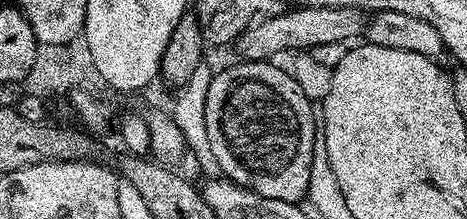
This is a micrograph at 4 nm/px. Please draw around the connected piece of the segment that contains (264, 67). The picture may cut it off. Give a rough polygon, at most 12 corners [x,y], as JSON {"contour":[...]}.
{"contour":[[291,72],[216,73],[205,128],[224,179],[298,203],[317,114]]}

